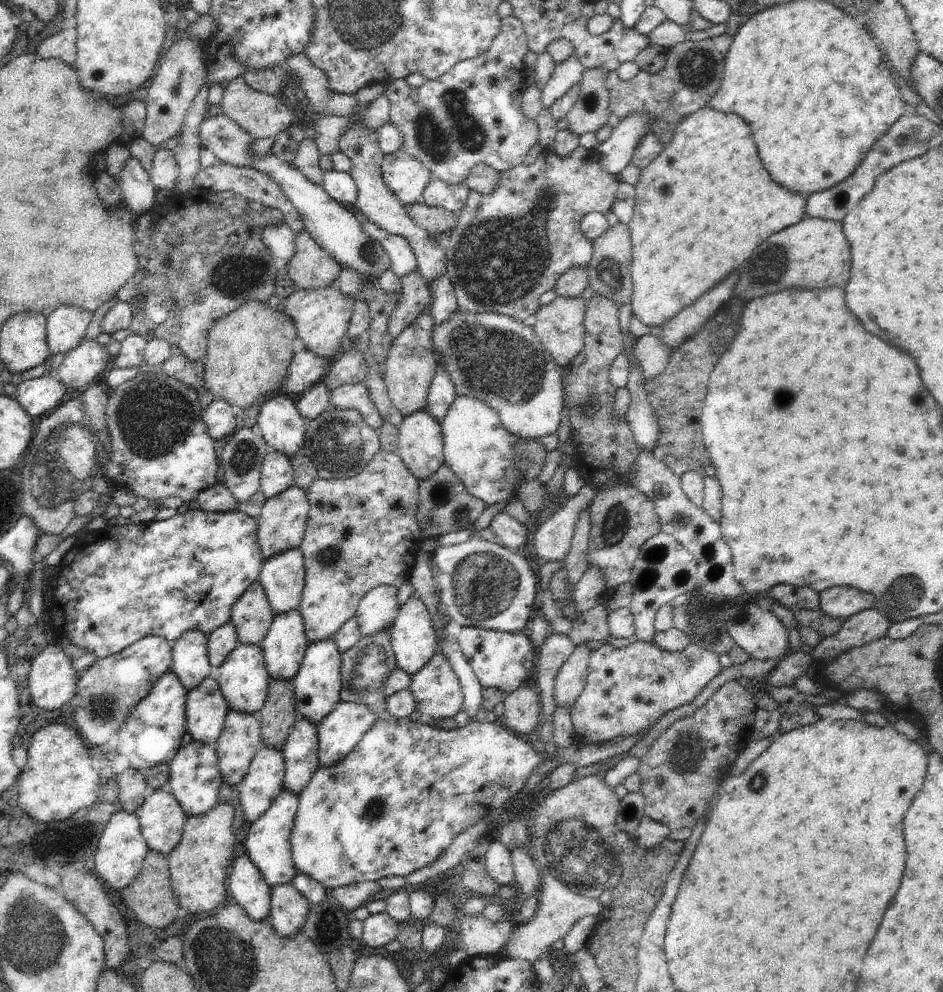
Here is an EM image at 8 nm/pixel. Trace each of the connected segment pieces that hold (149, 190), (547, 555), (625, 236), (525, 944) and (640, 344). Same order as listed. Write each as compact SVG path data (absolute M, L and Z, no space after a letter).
M128 157L125 162L119 187L124 202L138 214L146 214L156 203L154 201L156 188L150 182L148 171L142 166L138 158Z
M584 485L577 494L568 498L568 502L558 512L533 532L533 537L530 537L532 550L538 558L544 558L548 562L565 560L578 518L592 504L597 491L595 487Z
M618 223L608 227L606 233L593 240L593 255L587 264L588 284L596 294L612 300L618 308L631 304L632 280L632 242L627 225Z
M546 868L541 870L543 871L543 889L542 896L539 898L540 908L528 924L515 927L514 932L508 938L508 944L502 948L502 953L499 953L498 956L522 958L530 963L536 962L536 960L544 958L554 942L564 940L578 920L582 920L585 916L601 917L606 909L598 899L591 899L572 892L564 882L560 882L560 879L553 876L550 870L546 870Z
M655 331L637 339L634 350L645 381L660 376L670 364L670 358L674 354L672 348L664 346L664 342L658 338Z

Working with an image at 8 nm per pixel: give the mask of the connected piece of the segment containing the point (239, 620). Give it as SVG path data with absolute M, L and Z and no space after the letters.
M258 580L242 593L231 608L230 622L236 628L239 644L260 646L274 617L264 587Z

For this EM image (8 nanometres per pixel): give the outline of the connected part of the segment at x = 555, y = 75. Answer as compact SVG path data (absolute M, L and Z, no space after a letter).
M576 54L570 56L568 60L564 60L562 64L555 66L550 80L541 90L542 106L544 106L544 109L549 109L572 86L579 84L585 69L585 66L580 62Z

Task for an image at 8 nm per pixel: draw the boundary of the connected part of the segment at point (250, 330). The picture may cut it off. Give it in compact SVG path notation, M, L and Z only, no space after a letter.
M258 301L247 302L224 318L220 318L207 336L203 391L212 392L214 398L227 400L228 404L238 412L249 408L254 402L261 402L275 394L286 378L294 356L292 342L296 340L296 332L293 318L288 318L286 314L282 314L282 311L270 310L268 303L262 304Z

